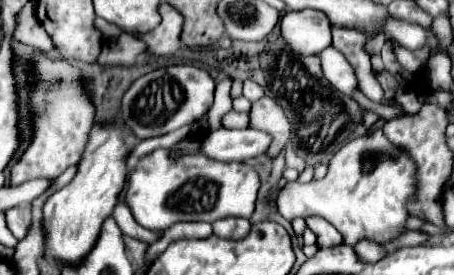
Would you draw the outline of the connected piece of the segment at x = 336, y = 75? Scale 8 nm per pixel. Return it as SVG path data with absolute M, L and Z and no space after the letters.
M327 47L325 51L321 51L321 63L323 63L323 73L325 79L341 93L345 95L353 95L355 91L359 91L359 81L355 75L355 69L351 67L351 63L343 57L341 51L337 51L335 47Z

